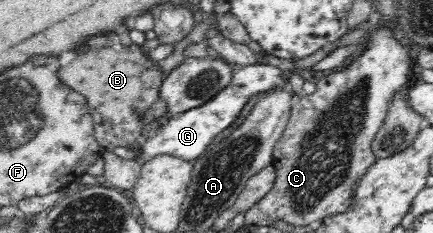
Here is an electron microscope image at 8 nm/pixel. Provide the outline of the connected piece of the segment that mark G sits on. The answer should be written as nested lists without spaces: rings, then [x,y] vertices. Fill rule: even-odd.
[[[254,64],[239,67],[233,72],[230,85],[224,87],[218,95],[214,95],[212,99],[209,99],[200,107],[192,108],[170,118],[158,127],[145,142],[141,141],[141,159],[146,162],[158,158],[160,155],[170,155],[190,161],[190,159],[200,157],[218,136],[218,133],[228,129],[238,119],[240,111],[244,109],[244,105],[248,103],[250,97],[260,93],[268,93],[274,87],[283,87],[288,77],[290,77],[290,71],[283,71],[272,65]]]

